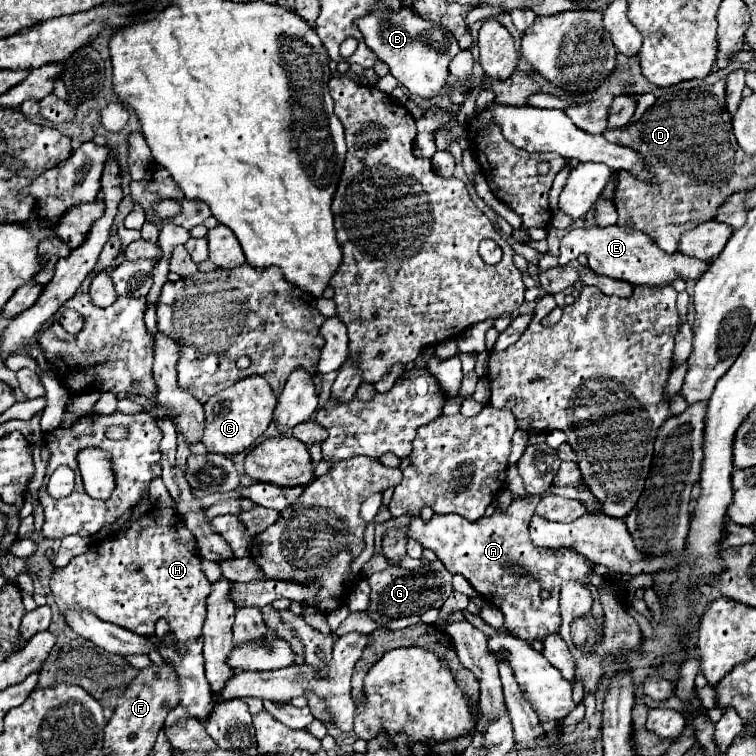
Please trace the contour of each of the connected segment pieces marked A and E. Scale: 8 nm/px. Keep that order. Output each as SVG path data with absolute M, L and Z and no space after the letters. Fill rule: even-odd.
M512 494L512 502L506 510L496 510L492 516L480 518L480 522L468 522L456 514L450 514L450 516L436 514L430 522L424 522L422 518L412 518L412 526L408 532L408 538L416 538L424 548L432 550L452 574L462 574L488 604L500 608L506 618L504 628L512 636L528 642L544 640L550 634L558 634L560 622L562 622L560 608L558 608L560 584L566 580L580 580L586 584L586 578L594 570L594 564L572 548L536 548L532 544L528 536L528 524L530 524L530 518L534 516L534 508L538 506L538 498L540 496L532 496L532 494L526 494L522 498ZM542 590L550 592L548 600L540 596Z
M590 226L590 228L572 228L562 240L560 240L560 266L568 264L570 260L576 260L580 254L588 256L588 266L592 272L630 282L632 286L646 284L646 286L664 286L672 284L674 280L690 280L690 278L700 278L706 270L706 262L694 260L684 254L668 254L652 242L646 234L640 230L632 228L622 228L622 226Z

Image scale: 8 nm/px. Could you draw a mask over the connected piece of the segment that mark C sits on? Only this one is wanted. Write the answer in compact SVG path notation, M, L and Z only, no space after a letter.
M250 376L240 380L236 386L222 390L204 404L206 424L204 424L202 444L206 446L208 452L224 454L224 456L232 456L248 450L266 432L268 424L272 422L274 406L276 406L276 396L272 394L272 390L268 390L264 378Z

